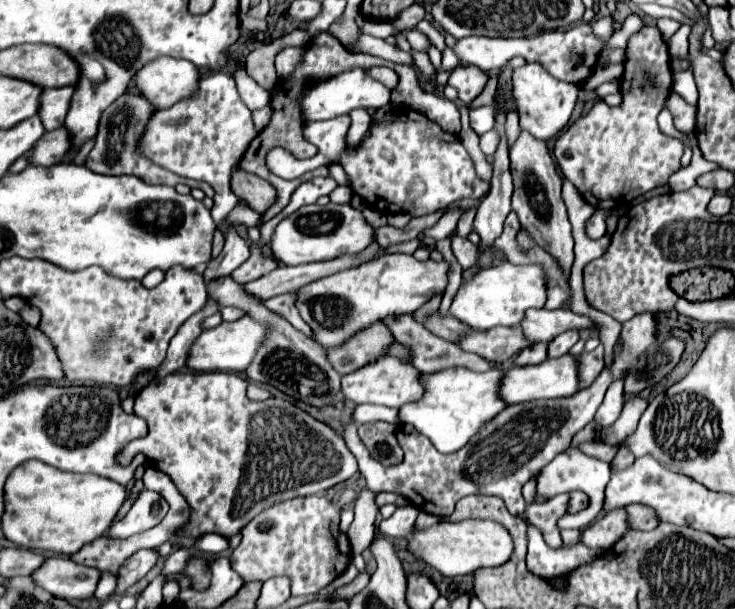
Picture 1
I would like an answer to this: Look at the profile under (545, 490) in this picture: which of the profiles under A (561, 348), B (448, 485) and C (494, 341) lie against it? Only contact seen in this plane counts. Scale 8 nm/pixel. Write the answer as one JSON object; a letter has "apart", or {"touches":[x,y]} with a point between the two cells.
{"A":"apart","B":{"touches":[553,459]},"C":"apart"}

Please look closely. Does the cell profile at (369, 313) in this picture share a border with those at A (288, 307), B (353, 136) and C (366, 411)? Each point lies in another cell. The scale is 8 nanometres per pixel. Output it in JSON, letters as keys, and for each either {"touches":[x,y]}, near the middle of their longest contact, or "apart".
{"A":{"touches":[300,314]},"B":"apart","C":"apart"}

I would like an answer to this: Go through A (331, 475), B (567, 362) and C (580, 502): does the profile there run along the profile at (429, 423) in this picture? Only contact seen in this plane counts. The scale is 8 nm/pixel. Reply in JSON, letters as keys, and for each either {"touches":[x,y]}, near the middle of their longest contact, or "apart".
{"A":"apart","B":{"touches":[500,390]},"C":"apart"}

